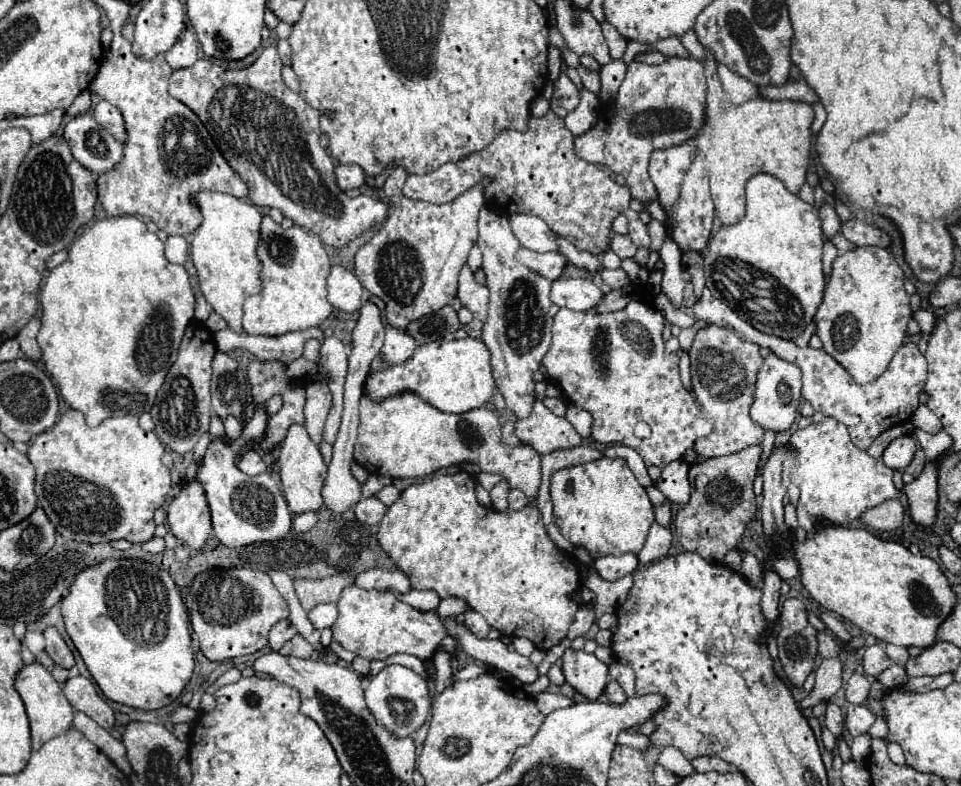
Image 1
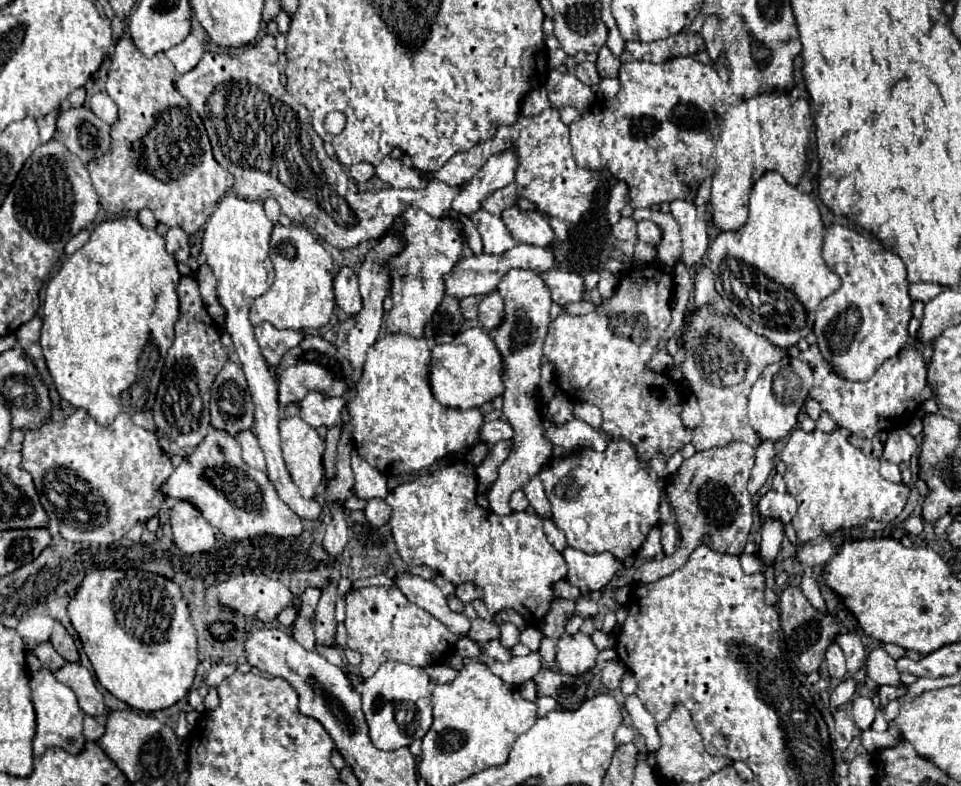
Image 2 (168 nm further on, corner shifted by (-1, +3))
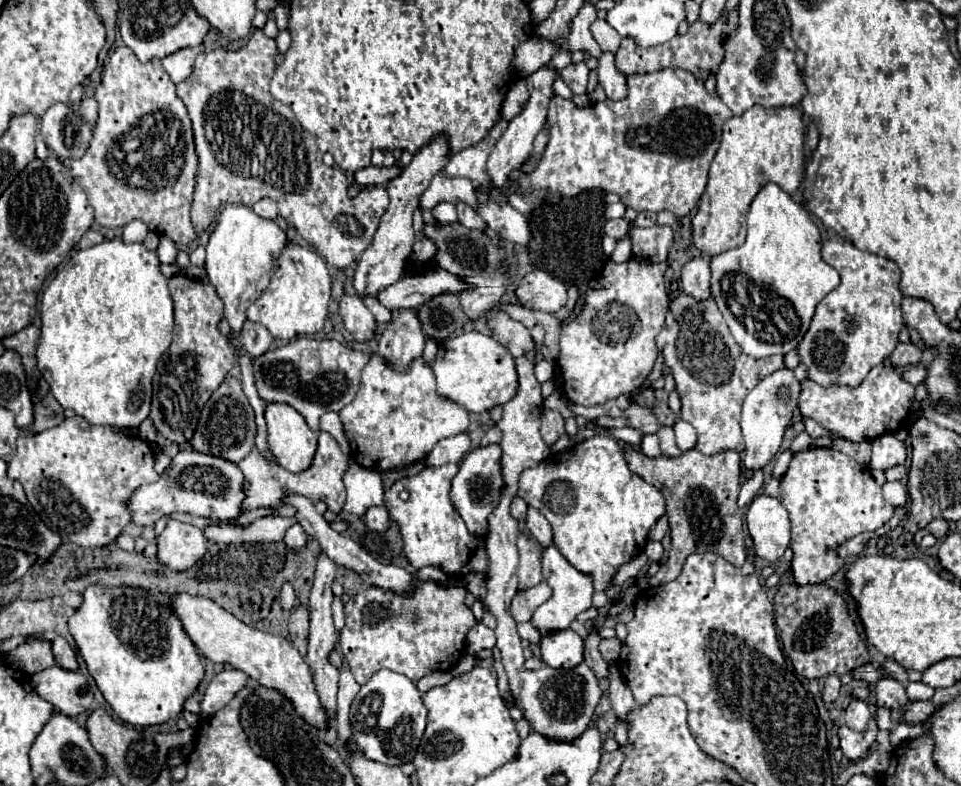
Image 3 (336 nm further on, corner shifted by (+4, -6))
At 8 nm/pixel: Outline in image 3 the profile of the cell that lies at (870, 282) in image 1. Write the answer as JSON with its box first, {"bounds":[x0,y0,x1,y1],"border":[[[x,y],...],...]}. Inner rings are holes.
{"bounds":[799,241,903,387],"border":[[[825,241],[821,249],[821,257],[825,263],[829,263],[833,269],[839,271],[841,285],[835,287],[827,297],[821,299],[821,303],[815,309],[813,321],[809,331],[805,333],[803,341],[799,343],[799,355],[801,363],[807,365],[809,369],[809,379],[819,383],[821,387],[831,387],[831,385],[847,385],[847,387],[857,387],[861,381],[867,377],[867,373],[883,363],[899,343],[897,335],[901,331],[903,315],[901,315],[901,291],[899,291],[899,279],[901,279],[901,269],[897,263],[891,259],[867,253],[851,245],[849,241]]]}

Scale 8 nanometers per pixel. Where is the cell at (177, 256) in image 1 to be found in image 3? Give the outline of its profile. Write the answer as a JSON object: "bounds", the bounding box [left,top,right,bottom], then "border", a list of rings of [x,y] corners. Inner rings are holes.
{"bounds":[157,237,177,263],"border":[[[161,237],[159,247],[157,247],[157,255],[161,263],[175,263],[177,259],[177,247],[169,237]]]}

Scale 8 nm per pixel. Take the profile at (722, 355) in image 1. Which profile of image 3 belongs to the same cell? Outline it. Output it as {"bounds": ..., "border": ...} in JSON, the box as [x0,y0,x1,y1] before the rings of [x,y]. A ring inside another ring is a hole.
{"bounds":[657,293,785,455],"border":[[[681,293],[671,301],[667,321],[663,331],[657,335],[657,347],[663,351],[665,363],[669,365],[673,377],[675,377],[675,389],[681,395],[681,417],[689,421],[697,429],[697,445],[703,455],[715,455],[725,449],[735,449],[743,451],[745,441],[741,435],[739,427],[739,417],[741,417],[741,403],[747,397],[747,393],[767,375],[779,371],[785,367],[783,355],[771,355],[765,359],[755,359],[743,353],[737,345],[737,341],[731,337],[727,323],[723,321],[717,305],[713,299],[709,301],[695,301],[687,293]]]}

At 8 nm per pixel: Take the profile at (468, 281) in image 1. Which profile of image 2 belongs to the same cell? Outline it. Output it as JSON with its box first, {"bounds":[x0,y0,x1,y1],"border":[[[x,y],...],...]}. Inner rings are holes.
{"bounds":[478,292,504,330],"border":[[[490,292],[478,306],[478,320],[486,330],[496,330],[504,318],[504,300],[498,292]]]}

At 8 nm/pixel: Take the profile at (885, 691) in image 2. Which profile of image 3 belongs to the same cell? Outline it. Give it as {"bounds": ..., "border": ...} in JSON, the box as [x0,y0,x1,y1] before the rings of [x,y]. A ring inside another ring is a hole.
{"bounds":[839,715,877,761],"border":[[[875,715],[869,721],[869,727],[865,731],[851,731],[847,725],[839,727],[839,739],[841,739],[841,751],[845,757],[849,757],[851,761],[857,761],[861,755],[865,755],[869,751],[869,747],[873,745],[875,737],[877,737],[877,721]]]}

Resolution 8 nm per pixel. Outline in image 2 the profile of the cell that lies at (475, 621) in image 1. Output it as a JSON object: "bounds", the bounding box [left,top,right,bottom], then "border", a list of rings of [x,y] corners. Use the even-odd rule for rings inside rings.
{"bounds":[468,618,500,642],"border":[[[474,618],[472,620],[472,626],[470,626],[470,632],[468,636],[476,642],[488,642],[488,640],[494,640],[500,636],[500,630],[498,630],[498,624],[490,622],[490,620],[484,620],[484,618]]]}

